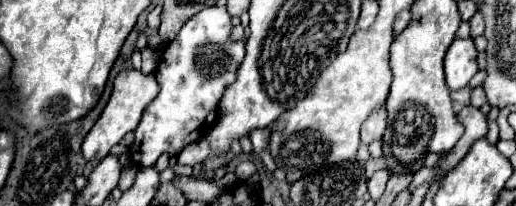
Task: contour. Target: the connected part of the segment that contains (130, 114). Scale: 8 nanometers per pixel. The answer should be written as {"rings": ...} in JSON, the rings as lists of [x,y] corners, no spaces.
{"rings":[[[121,70],[119,76],[115,78],[115,86],[113,86],[113,92],[111,92],[111,98],[103,110],[103,114],[99,116],[99,120],[95,122],[95,126],[91,128],[91,132],[85,136],[83,140],[83,156],[89,160],[89,162],[99,162],[103,160],[109,150],[127,134],[127,132],[133,132],[141,120],[141,114],[143,114],[143,108],[159,94],[159,84],[157,84],[157,78],[155,74],[143,74],[141,70]]]}

